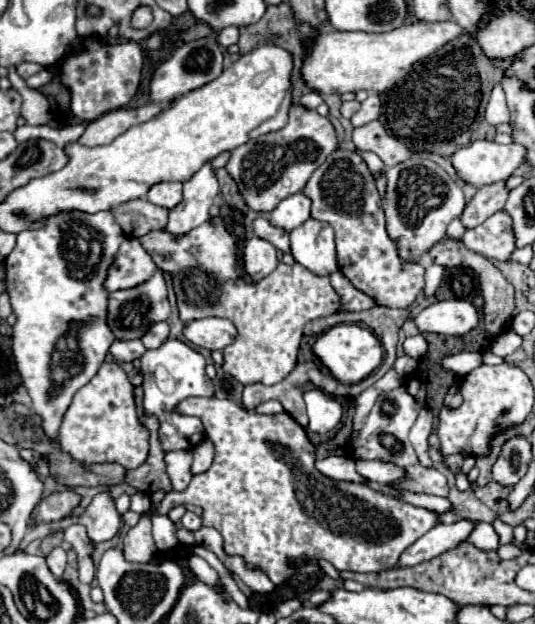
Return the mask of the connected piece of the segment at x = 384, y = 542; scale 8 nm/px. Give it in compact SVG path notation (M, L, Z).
M188 397L184 401L180 401L176 405L176 413L182 413L182 415L196 415L202 419L204 423L204 430L206 437L209 438L214 447L216 447L216 457L214 457L214 463L212 463L212 473L200 473L200 475L194 475L188 489L184 493L166 493L166 497L162 499L162 503L156 507L156 509L150 509L146 511L144 515L150 517L152 513L158 513L158 515L164 515L168 513L170 509L174 509L176 505L198 505L204 509L204 525L208 527L214 527L222 533L224 537L224 549L228 555L242 555L246 559L248 565L252 567L260 567L268 573L268 577L272 579L274 585L280 585L284 581L292 581L292 583L298 583L302 581L306 575L312 575L312 573L318 573L320 569L318 567L288 567L288 559L298 559L298 557L320 557L320 559L326 559L328 563L332 563L338 571L358 571L358 573L370 573L370 571L384 571L384 569L392 569L396 567L400 555L404 553L406 547L410 547L418 537L422 537L428 529L432 529L436 525L436 513L432 511L426 511L426 509L420 509L420 507L414 507L410 503L404 503L392 495L384 495L380 491L374 491L372 487L364 485L364 483L348 483L348 481L334 481L334 479L328 479L324 475L320 475L320 471L316 471L314 467L314 461L312 457L314 455L314 445L310 443L310 439L306 437L306 431L288 415L288 413L278 413L278 415L258 415L254 413L252 409L244 409L232 401L222 401L222 399L202 399L202 397Z

